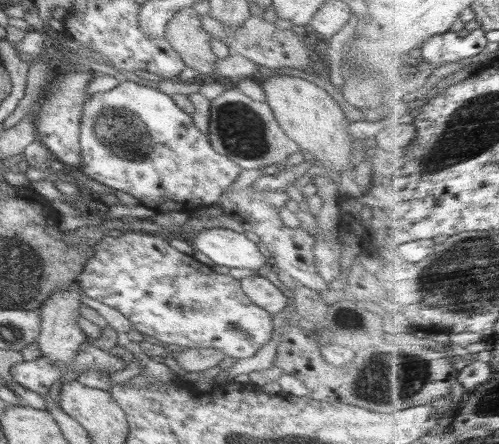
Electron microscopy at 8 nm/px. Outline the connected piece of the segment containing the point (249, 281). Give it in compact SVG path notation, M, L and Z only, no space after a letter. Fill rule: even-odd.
M249 275L239 280L241 291L253 304L264 309L271 316L279 313L286 306L287 298L283 296L278 288L263 277Z

